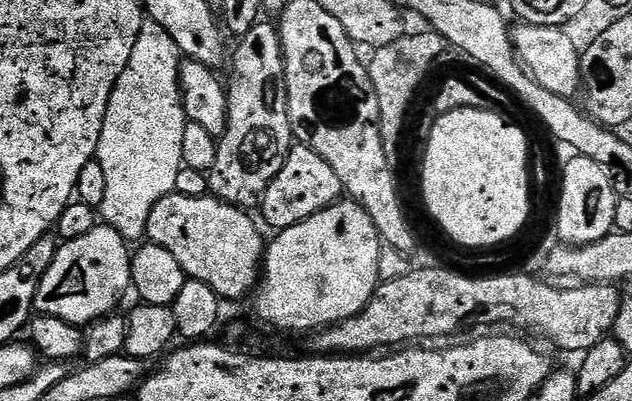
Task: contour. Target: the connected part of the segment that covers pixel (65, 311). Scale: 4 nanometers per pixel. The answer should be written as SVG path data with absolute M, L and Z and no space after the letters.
M98 225L77 239L61 242L54 261L41 277L35 310L83 328L117 310L120 291L128 291L131 278L129 244L107 225Z

